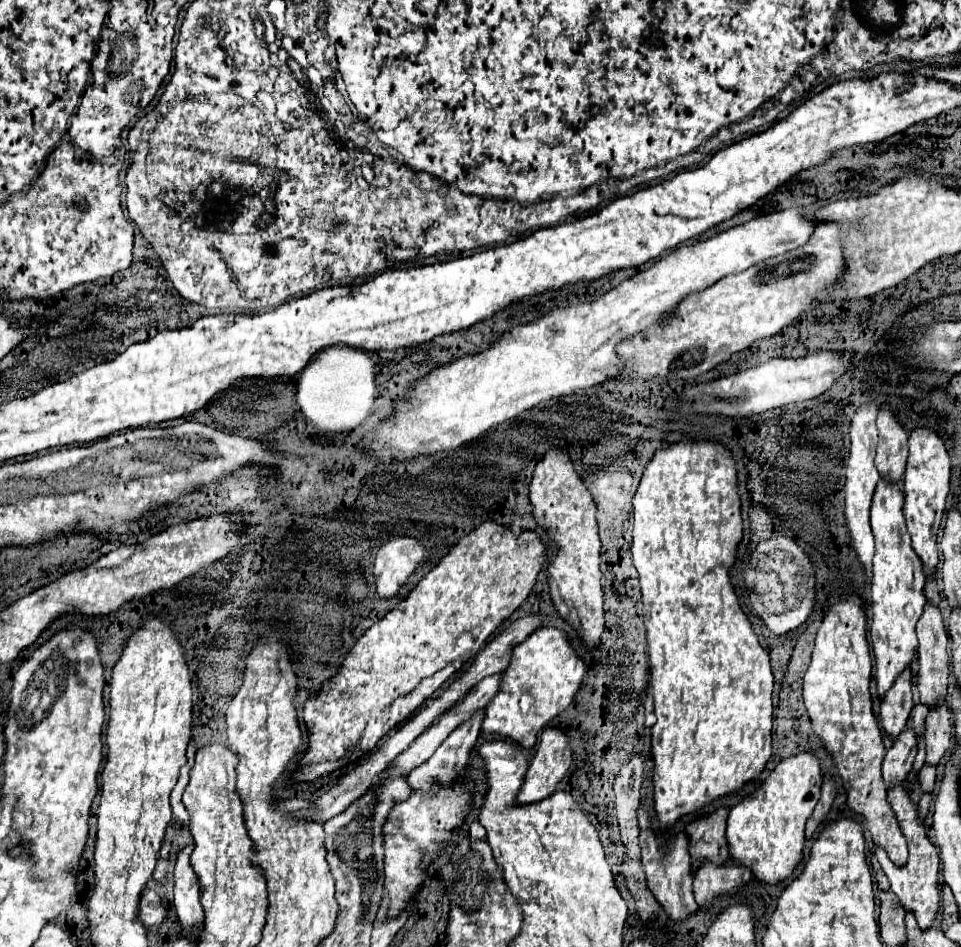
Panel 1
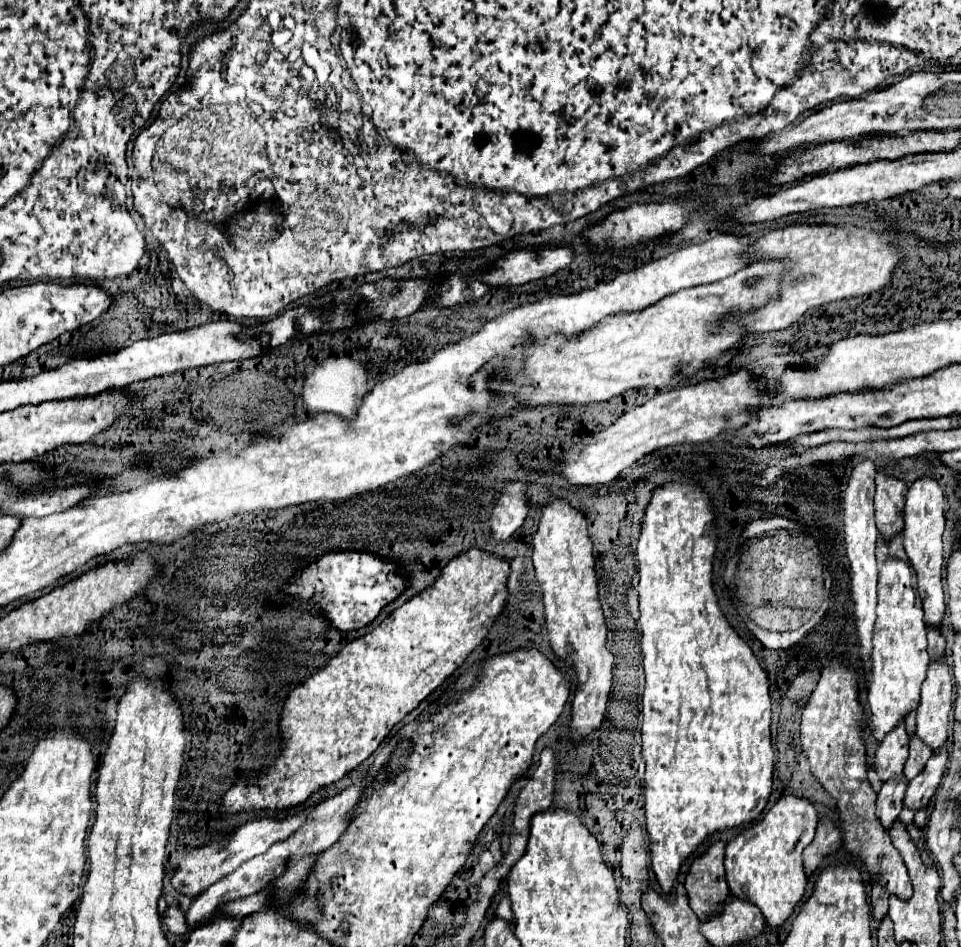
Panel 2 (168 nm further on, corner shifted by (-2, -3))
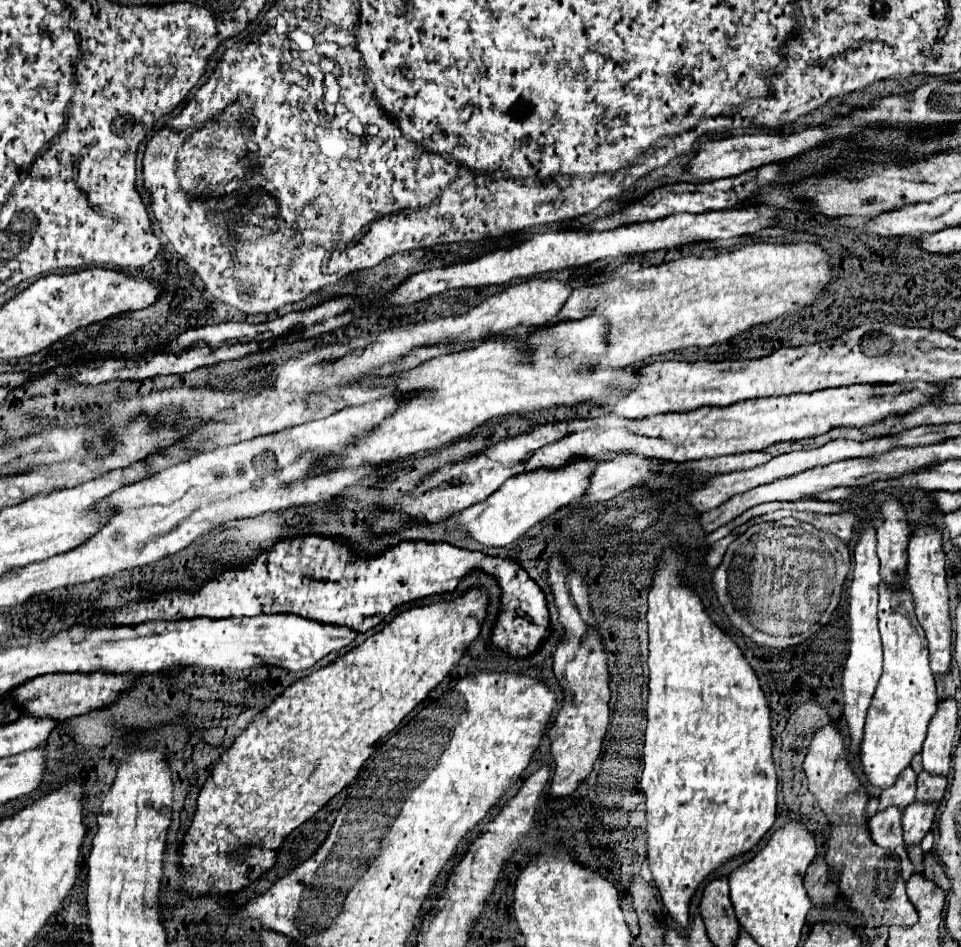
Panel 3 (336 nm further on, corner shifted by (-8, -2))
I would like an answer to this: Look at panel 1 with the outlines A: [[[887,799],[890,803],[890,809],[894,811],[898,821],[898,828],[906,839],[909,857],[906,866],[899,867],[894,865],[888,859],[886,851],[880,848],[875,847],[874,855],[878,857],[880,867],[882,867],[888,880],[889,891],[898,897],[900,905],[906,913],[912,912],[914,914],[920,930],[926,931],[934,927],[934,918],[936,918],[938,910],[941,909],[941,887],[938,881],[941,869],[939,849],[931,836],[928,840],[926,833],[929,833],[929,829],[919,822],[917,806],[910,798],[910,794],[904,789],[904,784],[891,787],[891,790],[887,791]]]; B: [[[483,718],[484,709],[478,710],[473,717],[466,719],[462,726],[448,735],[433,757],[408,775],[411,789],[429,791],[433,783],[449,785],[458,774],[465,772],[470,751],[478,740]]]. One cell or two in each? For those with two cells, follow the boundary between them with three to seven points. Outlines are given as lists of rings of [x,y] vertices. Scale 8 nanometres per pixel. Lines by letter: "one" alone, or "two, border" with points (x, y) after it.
A: one
B: one

